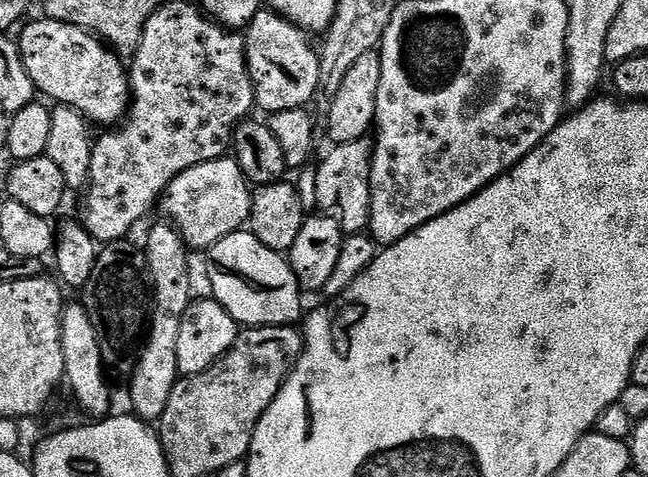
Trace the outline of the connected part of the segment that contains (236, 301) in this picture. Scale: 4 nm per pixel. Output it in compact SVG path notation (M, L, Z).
M241 230L222 238L222 242L207 249L206 256L212 265L208 268L208 276L212 279L211 295L236 319L237 325L244 328L283 328L295 325L304 304L300 301L302 289L291 264L281 253L274 251L256 240L251 230Z

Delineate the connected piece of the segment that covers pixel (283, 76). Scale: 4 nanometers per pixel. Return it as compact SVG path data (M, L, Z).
M261 10L250 21L243 33L244 47L248 49L248 68L252 72L252 85L256 88L255 107L265 114L294 110L311 105L311 100L321 91L321 53L312 49L309 33L284 16L271 10Z

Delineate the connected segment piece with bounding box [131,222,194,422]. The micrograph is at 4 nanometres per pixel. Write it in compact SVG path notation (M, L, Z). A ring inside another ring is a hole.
M163 223L154 225L148 232L146 251L150 280L154 285L154 307L150 312L150 327L147 329L142 351L134 364L136 373L132 376L131 411L145 422L159 421L166 410L166 402L170 402L170 394L178 379L178 330L194 296L192 272L188 269L190 249L180 237L180 231L176 229L175 224Z

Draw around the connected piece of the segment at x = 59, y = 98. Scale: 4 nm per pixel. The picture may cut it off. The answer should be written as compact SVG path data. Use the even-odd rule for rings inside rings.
M39 19L33 24L25 23L18 35L22 62L37 93L41 97L49 96L44 97L49 101L56 100L52 102L57 105L78 110L93 125L119 125L130 108L130 76L125 65L124 68L120 65L121 57L85 28Z

